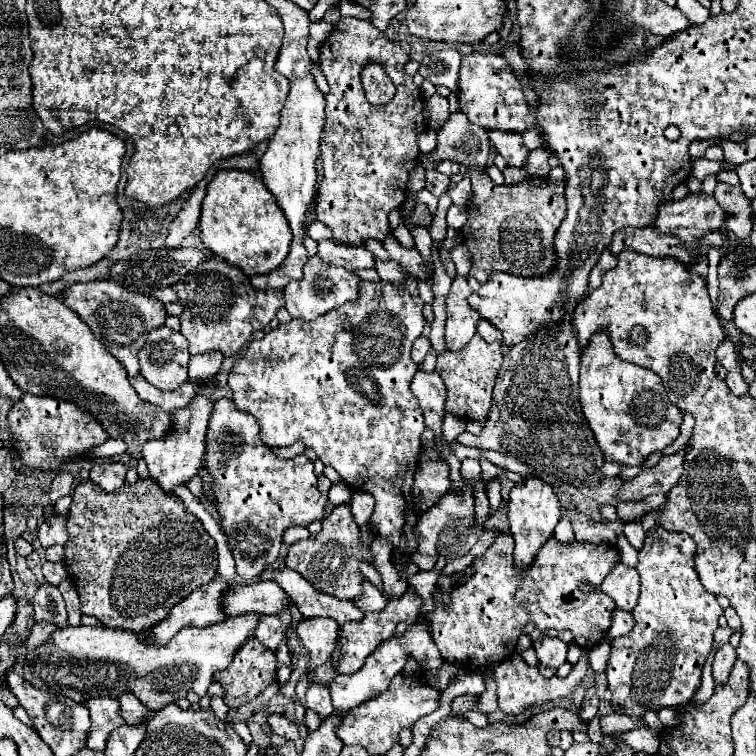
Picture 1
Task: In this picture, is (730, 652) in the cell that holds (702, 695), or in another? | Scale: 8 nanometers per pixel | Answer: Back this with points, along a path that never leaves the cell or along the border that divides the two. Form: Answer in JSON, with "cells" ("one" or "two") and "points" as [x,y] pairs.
{"cells":"two","points":[[715,684],[713,678],[712,663],[714,655],[716,654],[716,651],[718,650],[719,646]]}

